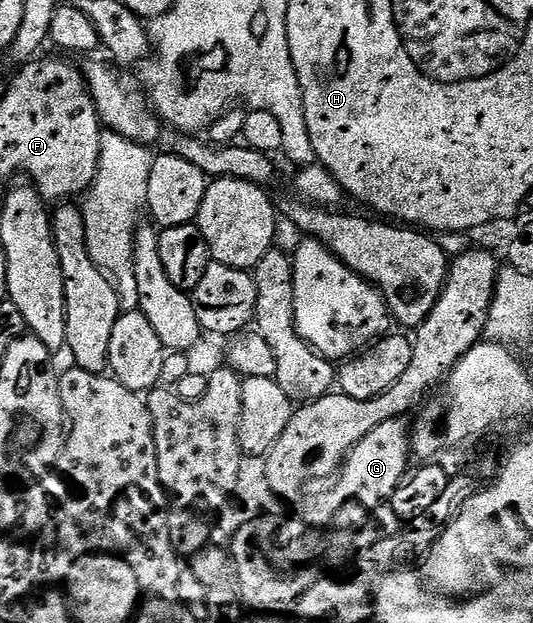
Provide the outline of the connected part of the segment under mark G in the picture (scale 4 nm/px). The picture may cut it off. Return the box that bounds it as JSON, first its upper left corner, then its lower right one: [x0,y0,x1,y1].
[302,418,410,529]

